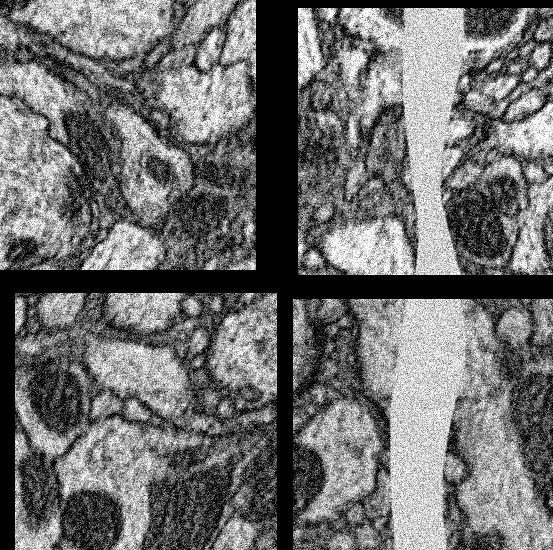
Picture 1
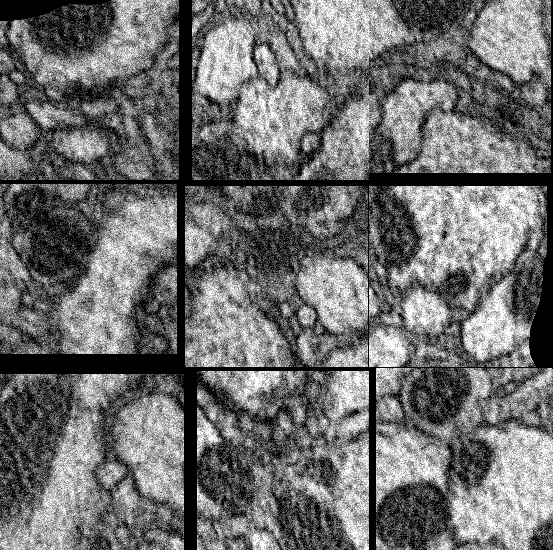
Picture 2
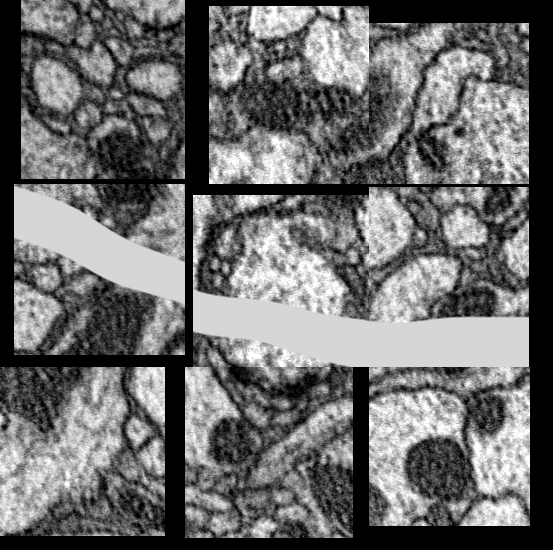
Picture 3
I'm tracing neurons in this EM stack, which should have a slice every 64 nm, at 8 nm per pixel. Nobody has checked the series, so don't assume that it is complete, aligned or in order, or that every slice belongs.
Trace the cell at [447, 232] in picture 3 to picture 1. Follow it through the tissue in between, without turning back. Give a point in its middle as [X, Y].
[60, 308]

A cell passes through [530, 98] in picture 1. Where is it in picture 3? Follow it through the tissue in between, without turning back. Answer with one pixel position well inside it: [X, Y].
[97, 63]

